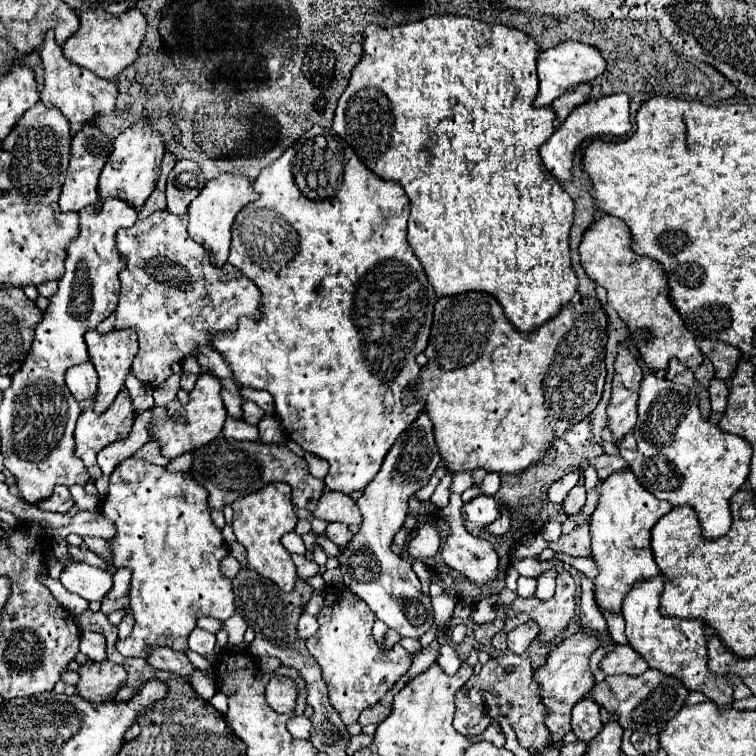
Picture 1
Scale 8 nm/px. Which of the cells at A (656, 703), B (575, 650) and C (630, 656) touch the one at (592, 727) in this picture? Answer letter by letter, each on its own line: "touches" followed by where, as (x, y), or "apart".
A: touches (593, 699)
B: touches (571, 711)
C: apart

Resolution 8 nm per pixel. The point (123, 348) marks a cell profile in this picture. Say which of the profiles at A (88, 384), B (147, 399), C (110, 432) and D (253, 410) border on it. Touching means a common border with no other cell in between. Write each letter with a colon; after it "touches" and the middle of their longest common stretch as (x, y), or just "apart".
A: touches (97, 376)
B: touches (125, 378)
C: touches (106, 408)
D: apart

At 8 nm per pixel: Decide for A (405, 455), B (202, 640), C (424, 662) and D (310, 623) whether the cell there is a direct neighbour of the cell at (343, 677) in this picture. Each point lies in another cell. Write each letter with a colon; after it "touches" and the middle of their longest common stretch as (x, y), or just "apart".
A: touches (360, 599)
B: apart
C: touches (406, 671)
D: touches (316, 630)

